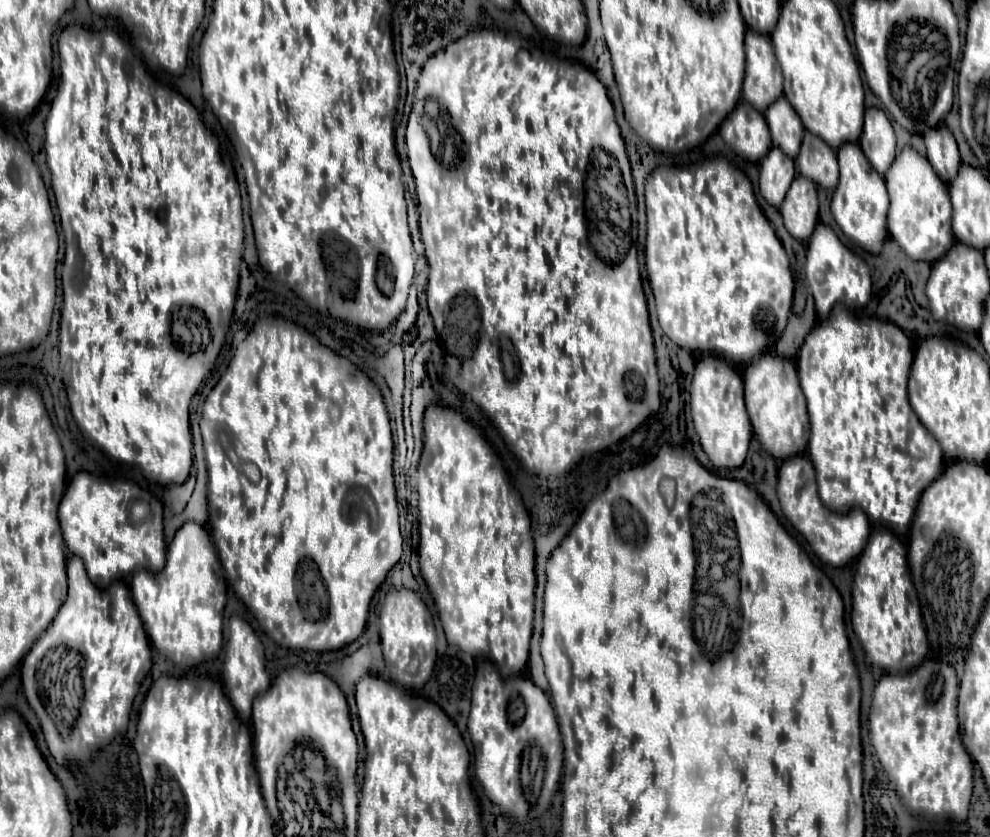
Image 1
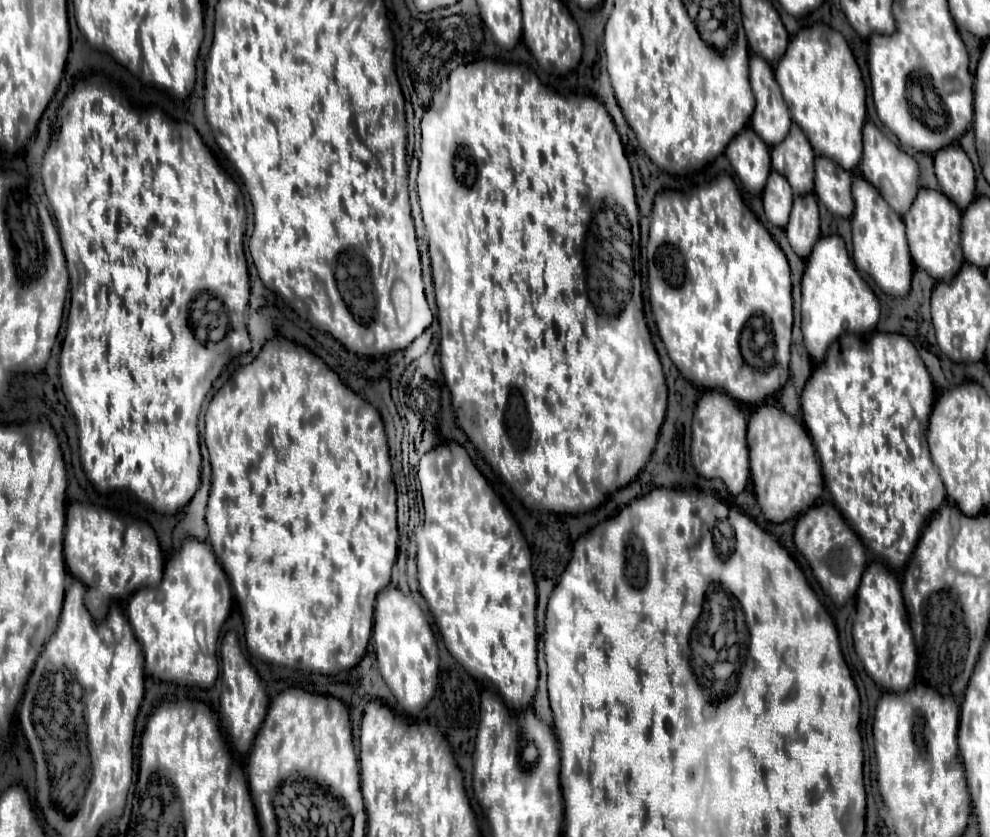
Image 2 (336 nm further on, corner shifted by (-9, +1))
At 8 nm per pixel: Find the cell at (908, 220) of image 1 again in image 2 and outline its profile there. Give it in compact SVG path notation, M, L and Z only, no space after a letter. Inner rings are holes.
M920 188L912 206L902 218L906 224L906 238L916 268L926 270L934 280L946 282L946 278L952 278L964 264L960 234L958 234L960 218L962 210L958 210L958 206L954 206L954 202L946 198L946 194L932 188Z

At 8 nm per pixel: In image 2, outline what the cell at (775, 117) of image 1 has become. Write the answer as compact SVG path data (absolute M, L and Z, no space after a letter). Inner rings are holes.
M792 124L790 134L778 146L770 148L774 170L778 170L792 186L794 194L814 190L814 150L798 124Z

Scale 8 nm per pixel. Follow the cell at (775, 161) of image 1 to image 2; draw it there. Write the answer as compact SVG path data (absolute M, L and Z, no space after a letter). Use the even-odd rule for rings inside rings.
M776 170L770 172L762 200L764 200L764 210L768 220L774 226L784 228L792 208L792 188L786 182L786 178L782 178L782 174L778 174Z

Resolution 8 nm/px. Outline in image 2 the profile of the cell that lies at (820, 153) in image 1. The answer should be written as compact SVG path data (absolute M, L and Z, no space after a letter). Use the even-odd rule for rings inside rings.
M822 156L816 158L814 194L832 214L842 218L850 218L854 210L854 202L850 198L850 178L852 172L842 170L842 166Z

